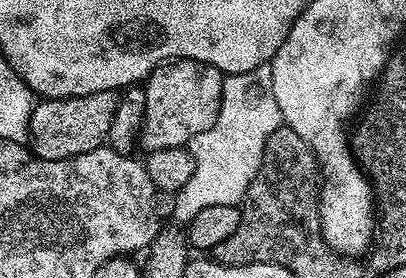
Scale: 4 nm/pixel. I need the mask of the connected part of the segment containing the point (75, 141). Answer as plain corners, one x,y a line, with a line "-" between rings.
107,89
78,97
38,100
33,106
33,114
29,120
28,140
33,152
48,161
54,161
102,148
109,136
109,124
115,115
117,98
118,94
114,90

